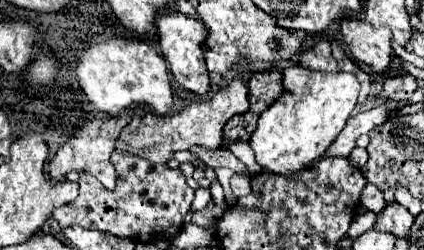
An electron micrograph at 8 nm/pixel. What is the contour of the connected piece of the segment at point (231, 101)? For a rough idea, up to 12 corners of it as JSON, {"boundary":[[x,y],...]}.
{"boundary":[[246,85],[210,93],[174,117],[142,117],[116,149],[164,165],[192,145],[216,149],[250,107]]}

